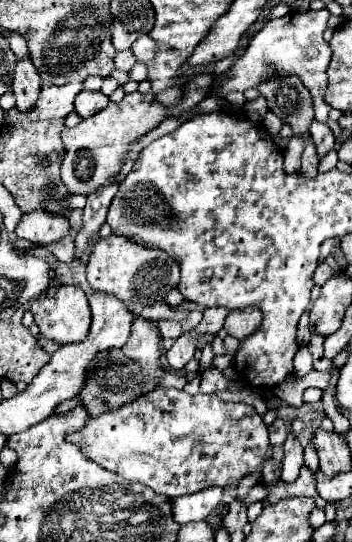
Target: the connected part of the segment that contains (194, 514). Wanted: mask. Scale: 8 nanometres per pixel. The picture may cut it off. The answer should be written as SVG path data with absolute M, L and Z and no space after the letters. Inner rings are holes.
M207 487L205 491L197 491L197 495L183 495L173 501L173 519L185 525L191 521L205 521L211 513L219 511L223 499L221 487Z

